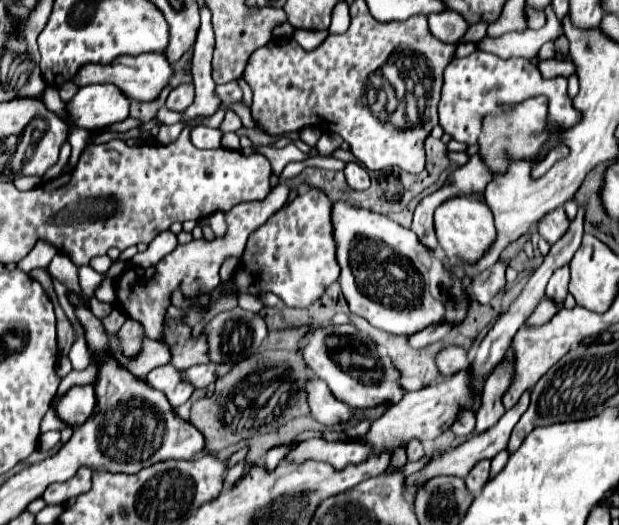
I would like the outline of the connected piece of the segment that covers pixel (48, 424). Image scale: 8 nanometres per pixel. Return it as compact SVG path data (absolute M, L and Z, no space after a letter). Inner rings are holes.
M47 412L45 418L41 420L41 434L49 432L49 430L63 430L65 424L63 422L57 422L57 416L53 412Z

